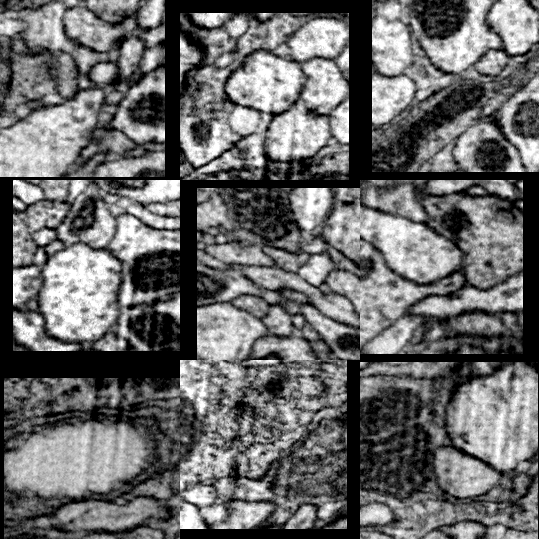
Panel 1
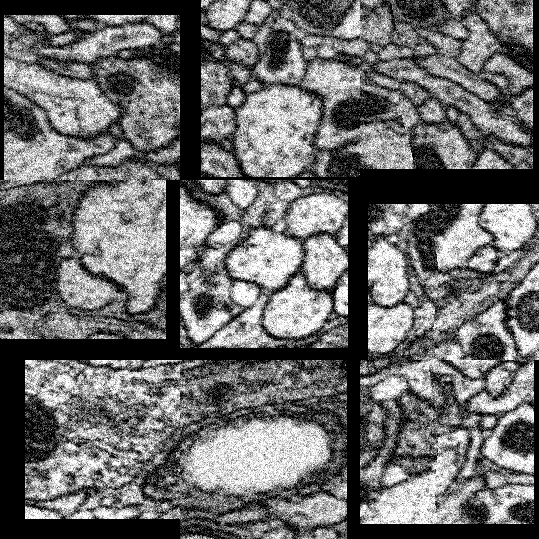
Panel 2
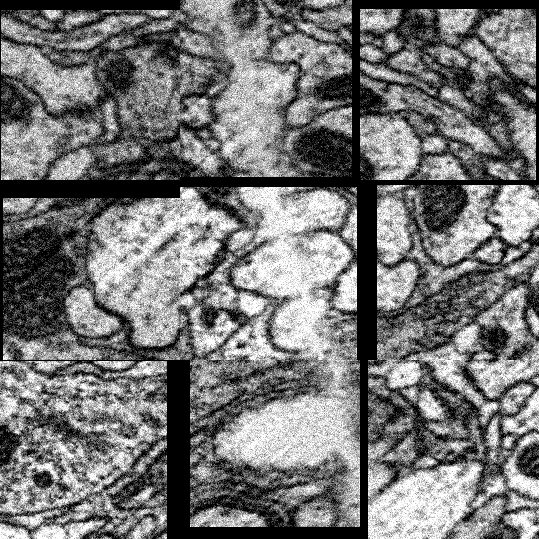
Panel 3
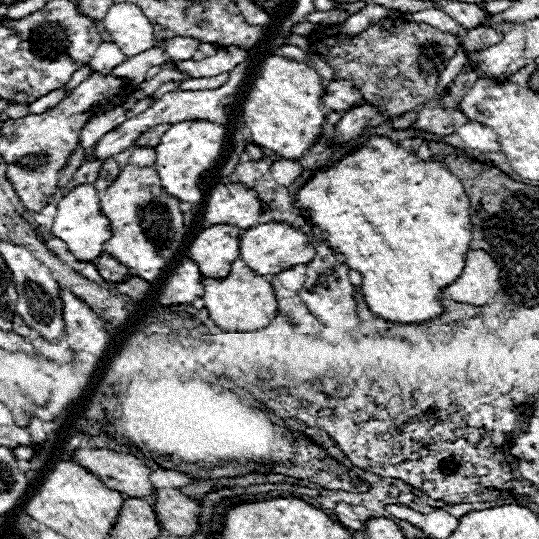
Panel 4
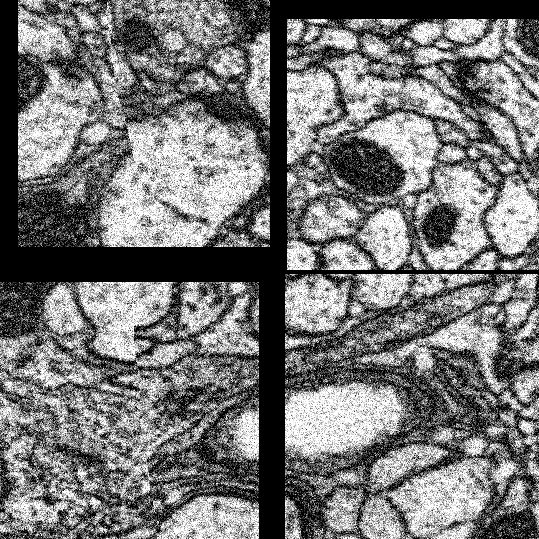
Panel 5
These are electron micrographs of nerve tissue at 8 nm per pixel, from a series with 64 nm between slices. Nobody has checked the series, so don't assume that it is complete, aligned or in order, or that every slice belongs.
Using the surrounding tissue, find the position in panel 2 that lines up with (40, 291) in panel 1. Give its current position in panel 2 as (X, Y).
(230, 133)

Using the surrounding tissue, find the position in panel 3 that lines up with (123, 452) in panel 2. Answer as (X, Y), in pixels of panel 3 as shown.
(85, 465)

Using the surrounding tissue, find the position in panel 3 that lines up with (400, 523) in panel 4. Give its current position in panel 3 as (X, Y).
(95, 535)

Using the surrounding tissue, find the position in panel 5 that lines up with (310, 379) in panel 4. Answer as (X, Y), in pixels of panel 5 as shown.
(172, 388)

